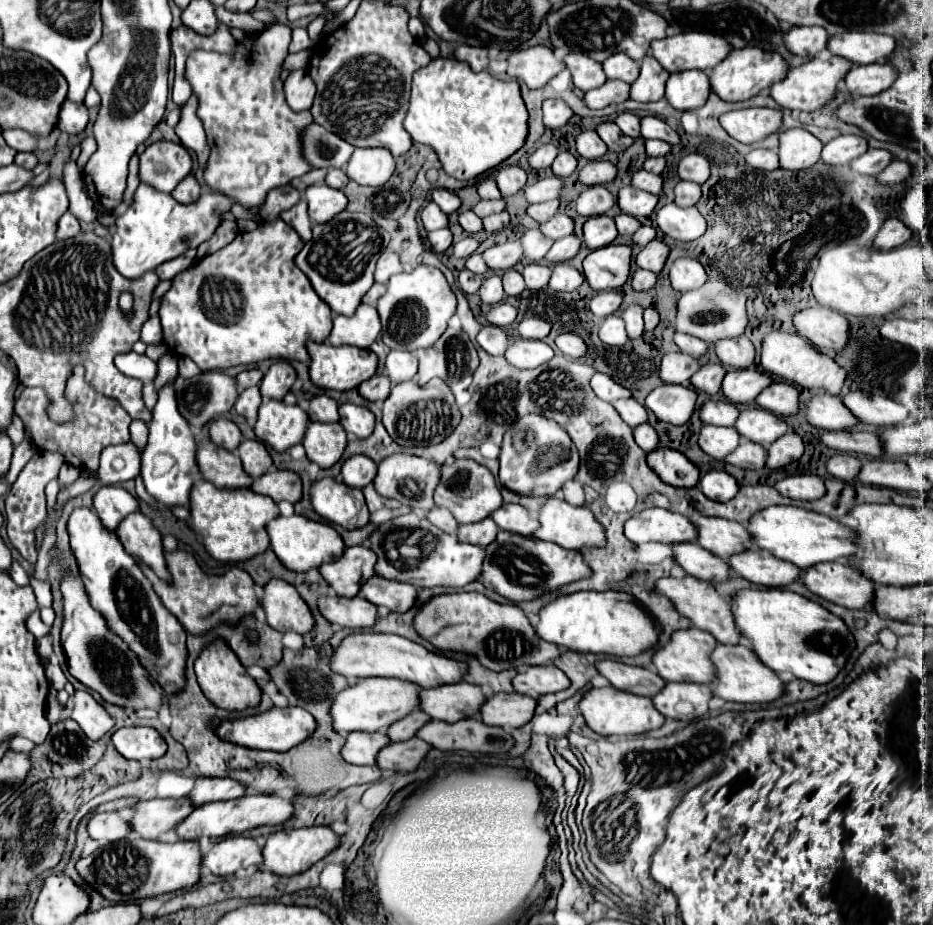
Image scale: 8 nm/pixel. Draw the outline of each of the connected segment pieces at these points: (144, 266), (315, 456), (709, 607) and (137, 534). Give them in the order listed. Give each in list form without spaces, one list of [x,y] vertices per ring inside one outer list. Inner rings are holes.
[[[140,183],[132,203],[116,217],[116,231],[112,235],[112,261],[120,275],[128,279],[142,277],[160,263],[184,255],[188,247],[198,247],[218,227],[220,215],[230,209],[230,199],[224,195],[202,193],[194,205],[180,205],[174,197],[164,195],[150,185]]]
[[[310,423],[302,445],[308,459],[326,469],[342,457],[346,447],[346,431],[340,423]]]
[[[686,575],[686,577],[682,577],[682,579],[662,577],[660,581],[656,581],[654,589],[656,589],[656,593],[668,597],[668,599],[672,601],[674,609],[676,609],[682,617],[690,619],[692,627],[702,629],[702,631],[708,631],[718,643],[732,643],[732,645],[734,645],[734,643],[740,643],[740,641],[742,641],[740,635],[736,633],[736,625],[734,625],[734,621],[732,621],[732,611],[730,611],[728,601],[722,599],[722,597],[716,593],[716,589],[714,589],[712,583],[700,581],[700,579],[690,577],[690,575]]]
[[[134,511],[126,515],[120,521],[116,535],[122,541],[126,553],[142,559],[148,567],[156,571],[158,577],[170,579],[162,553],[162,535],[154,527],[150,517],[146,517],[142,511]]]

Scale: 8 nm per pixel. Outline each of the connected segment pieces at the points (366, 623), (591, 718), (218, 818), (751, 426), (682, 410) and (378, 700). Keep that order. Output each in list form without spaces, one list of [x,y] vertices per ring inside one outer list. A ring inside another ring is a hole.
[[[324,595],[320,597],[320,613],[336,625],[348,629],[370,627],[376,621],[378,609],[364,597],[340,597],[340,595]]]
[[[610,685],[586,691],[578,703],[578,709],[584,715],[586,725],[600,735],[638,735],[650,729],[658,729],[664,723],[664,717],[652,705],[652,699],[624,693],[624,691],[612,689]]]
[[[244,795],[238,799],[230,799],[230,801],[214,801],[214,803],[204,803],[200,807],[196,807],[186,819],[182,819],[174,833],[180,839],[198,839],[200,835],[208,835],[208,837],[222,837],[228,833],[242,833],[246,829],[252,827],[260,827],[260,825],[278,825],[284,823],[286,819],[290,819],[294,807],[290,801],[284,801],[280,797],[274,795]]]
[[[744,407],[736,419],[736,431],[760,445],[770,445],[776,437],[784,435],[788,431],[788,425],[784,423],[784,419],[780,419],[778,415],[760,409],[760,407]]]
[[[660,385],[646,397],[646,407],[672,425],[684,425],[696,405],[696,391],[684,385]]]
[[[380,677],[360,679],[356,685],[350,685],[334,695],[330,705],[332,729],[336,733],[386,729],[388,725],[402,719],[410,711],[418,709],[418,691],[420,689],[416,685],[400,679],[380,679]]]

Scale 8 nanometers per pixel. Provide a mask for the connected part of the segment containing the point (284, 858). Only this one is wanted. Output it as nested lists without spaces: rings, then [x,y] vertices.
[[[300,827],[300,829],[280,829],[264,837],[266,843],[262,847],[264,865],[276,875],[296,875],[304,869],[312,867],[316,859],[328,855],[340,841],[340,837],[330,827]]]

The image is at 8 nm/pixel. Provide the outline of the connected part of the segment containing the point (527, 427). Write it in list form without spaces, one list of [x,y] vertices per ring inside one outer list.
[[[528,415],[528,421],[520,421],[520,431],[508,431],[504,435],[500,453],[500,483],[518,495],[554,495],[568,479],[576,475],[578,453],[564,429],[556,421],[548,421],[540,415]]]

